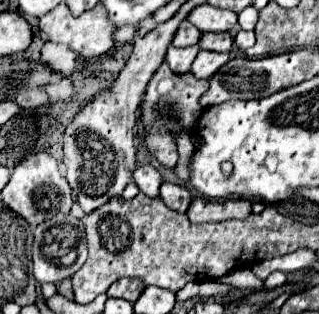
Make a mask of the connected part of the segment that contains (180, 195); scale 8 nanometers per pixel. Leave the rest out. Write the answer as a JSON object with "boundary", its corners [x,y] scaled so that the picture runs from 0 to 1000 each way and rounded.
{"boundary":[[[511,583],[505,589],[505,634],[530,666],[542,666],[555,678],[586,678],[586,666],[605,640],[592,602],[580,602],[567,589],[542,589],[542,583]]]}

